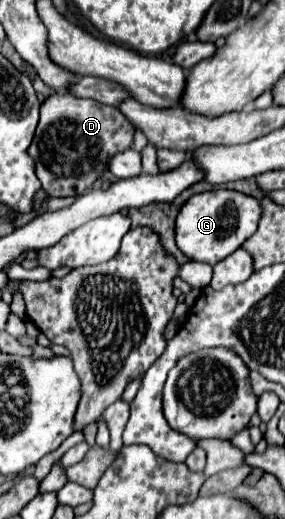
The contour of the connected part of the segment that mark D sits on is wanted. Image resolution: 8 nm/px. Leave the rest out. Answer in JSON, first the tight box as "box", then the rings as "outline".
{"box":[28,93,134,197],"outline":[[[54,93],[40,107],[40,123],[28,155],[34,159],[36,175],[50,197],[80,197],[108,171],[108,159],[130,149],[132,141],[134,125],[116,107]]]}

